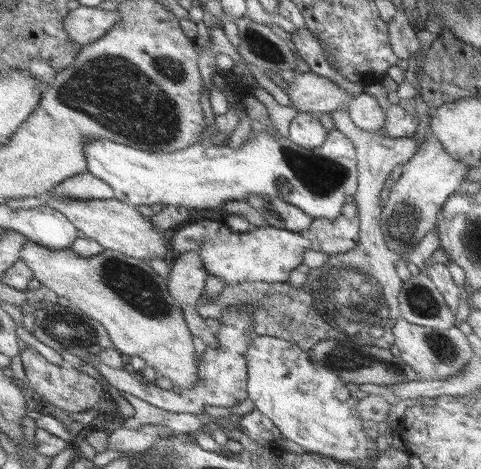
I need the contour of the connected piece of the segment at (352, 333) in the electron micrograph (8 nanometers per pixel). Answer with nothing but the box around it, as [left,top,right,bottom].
[197,108,419,351]

